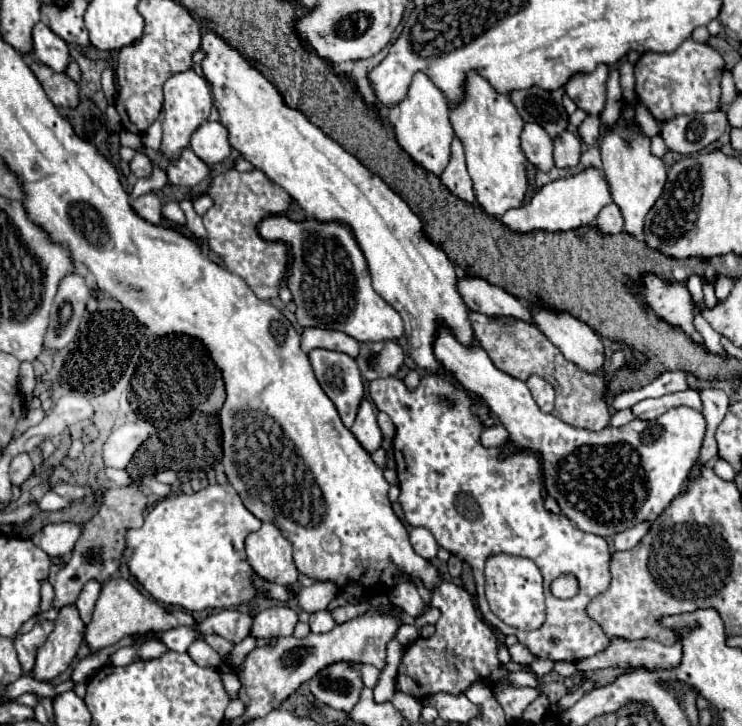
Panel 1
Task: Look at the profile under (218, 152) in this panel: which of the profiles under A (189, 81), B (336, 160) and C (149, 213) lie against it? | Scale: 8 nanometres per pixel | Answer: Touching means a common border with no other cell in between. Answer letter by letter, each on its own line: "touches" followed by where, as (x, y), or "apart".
A: touches (194, 131)
B: touches (227, 131)
C: apart

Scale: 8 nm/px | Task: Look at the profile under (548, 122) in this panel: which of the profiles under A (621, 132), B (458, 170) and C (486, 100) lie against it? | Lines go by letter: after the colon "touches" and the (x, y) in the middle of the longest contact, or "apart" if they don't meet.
A: apart
B: apart
C: touches (517, 110)

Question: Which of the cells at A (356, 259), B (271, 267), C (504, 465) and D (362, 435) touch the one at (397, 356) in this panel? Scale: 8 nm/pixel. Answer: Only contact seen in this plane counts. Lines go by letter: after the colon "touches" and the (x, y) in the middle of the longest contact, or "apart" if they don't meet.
A: touches (379, 341)
B: apart
C: touches (380, 378)
D: apart

